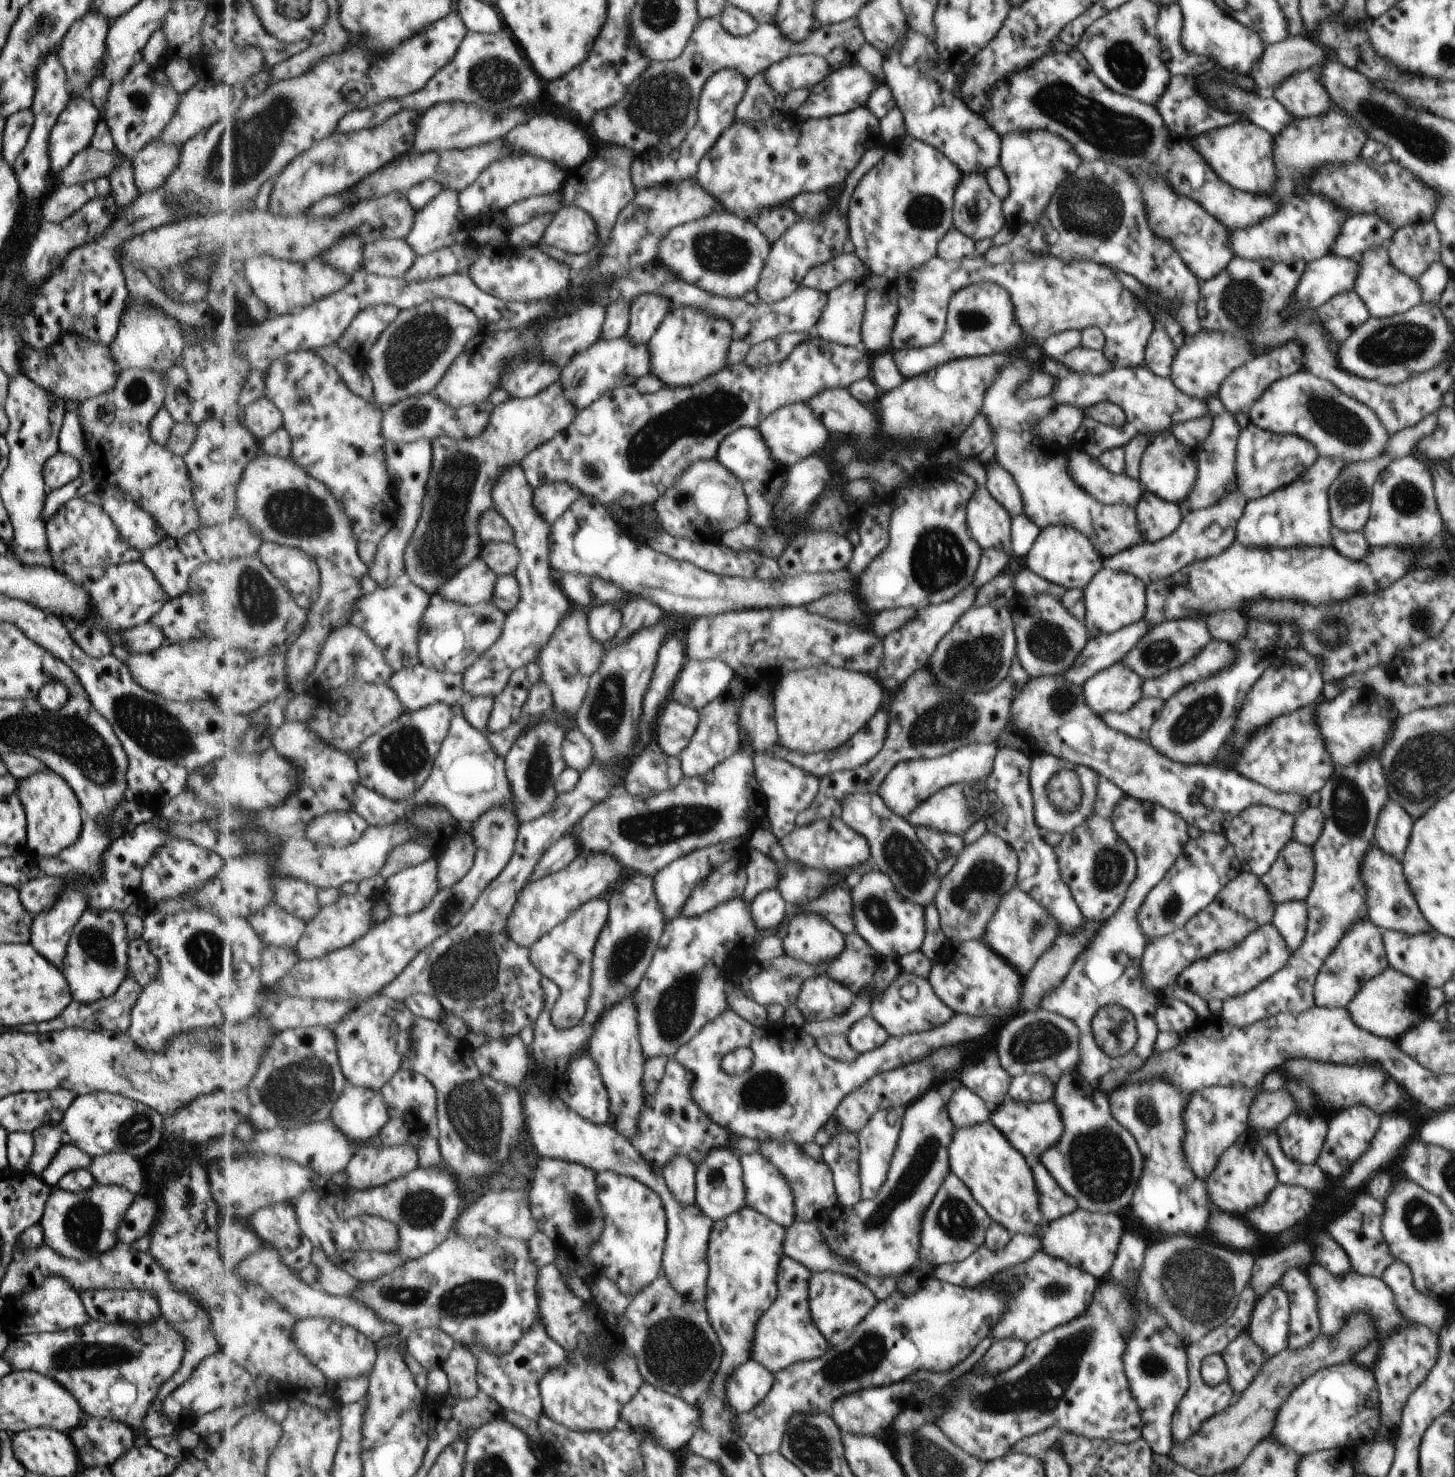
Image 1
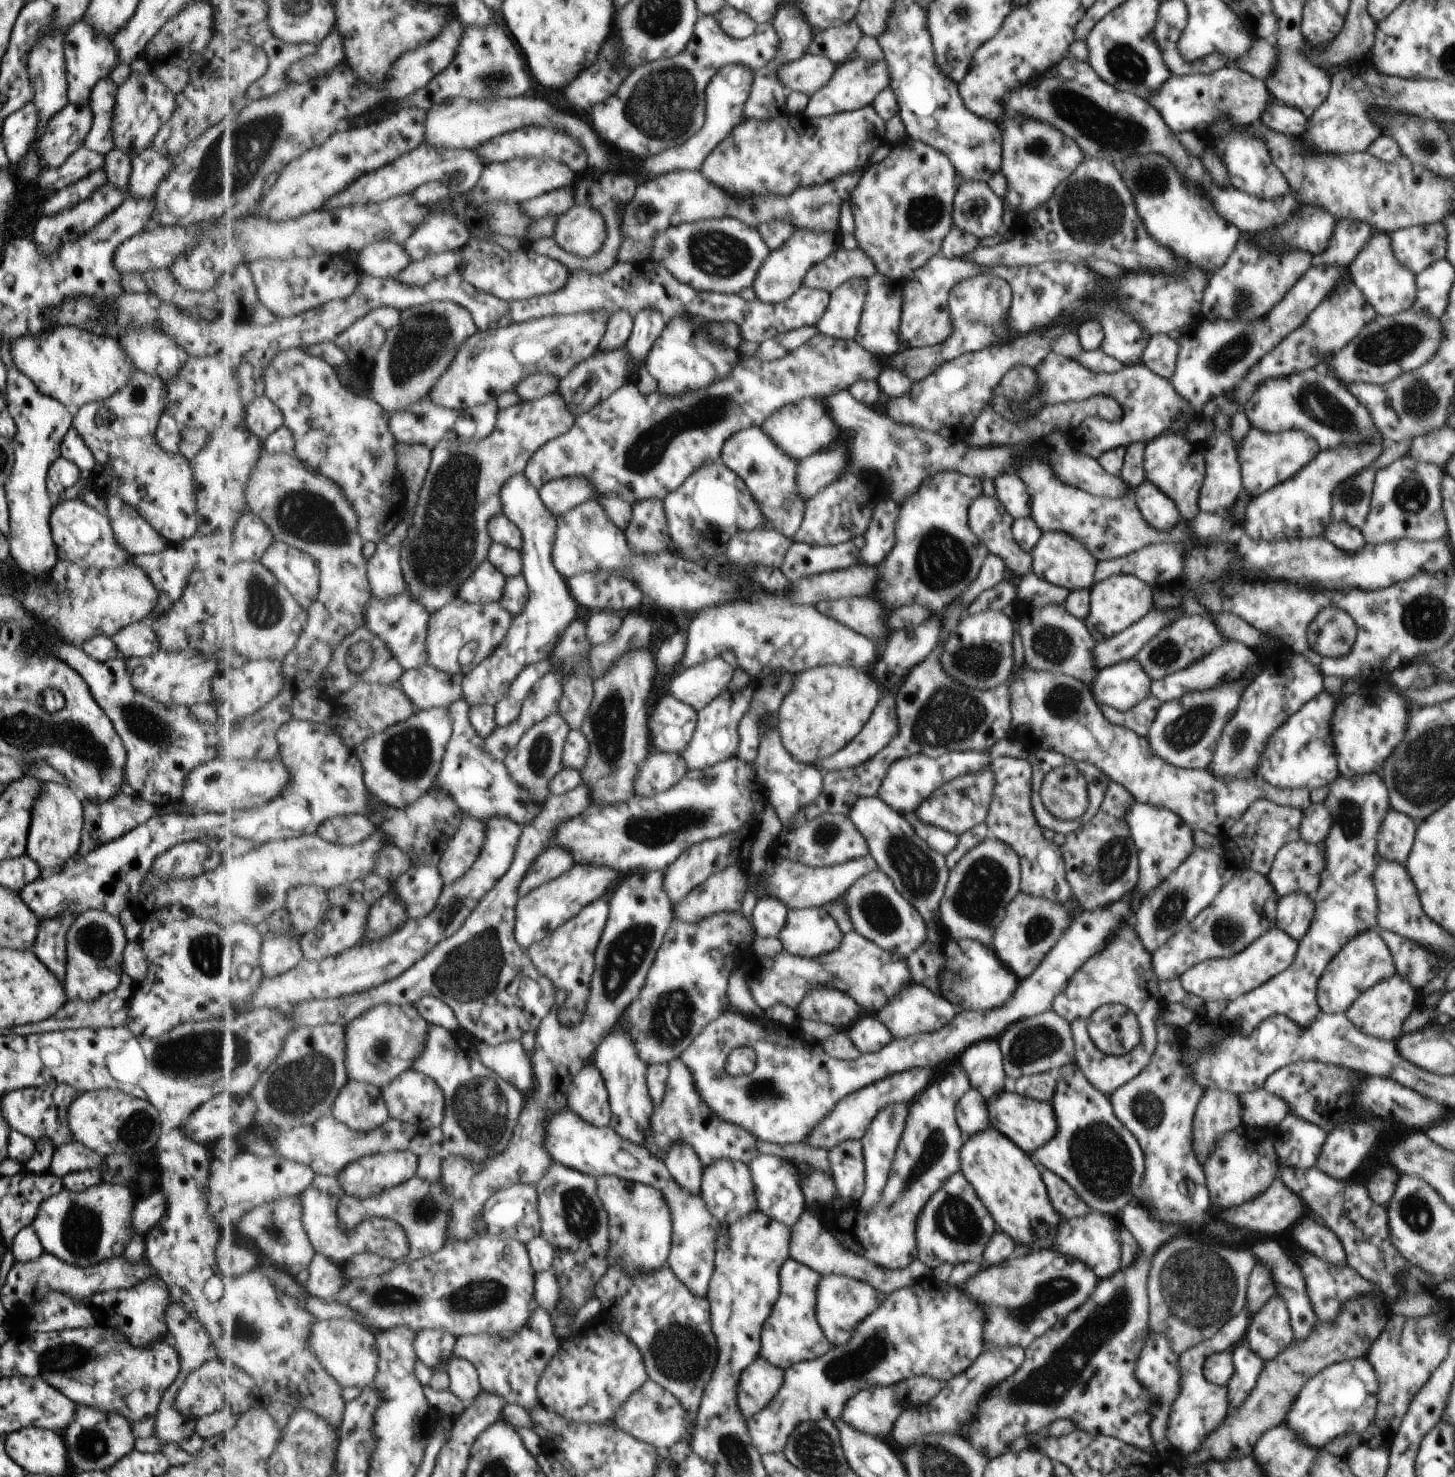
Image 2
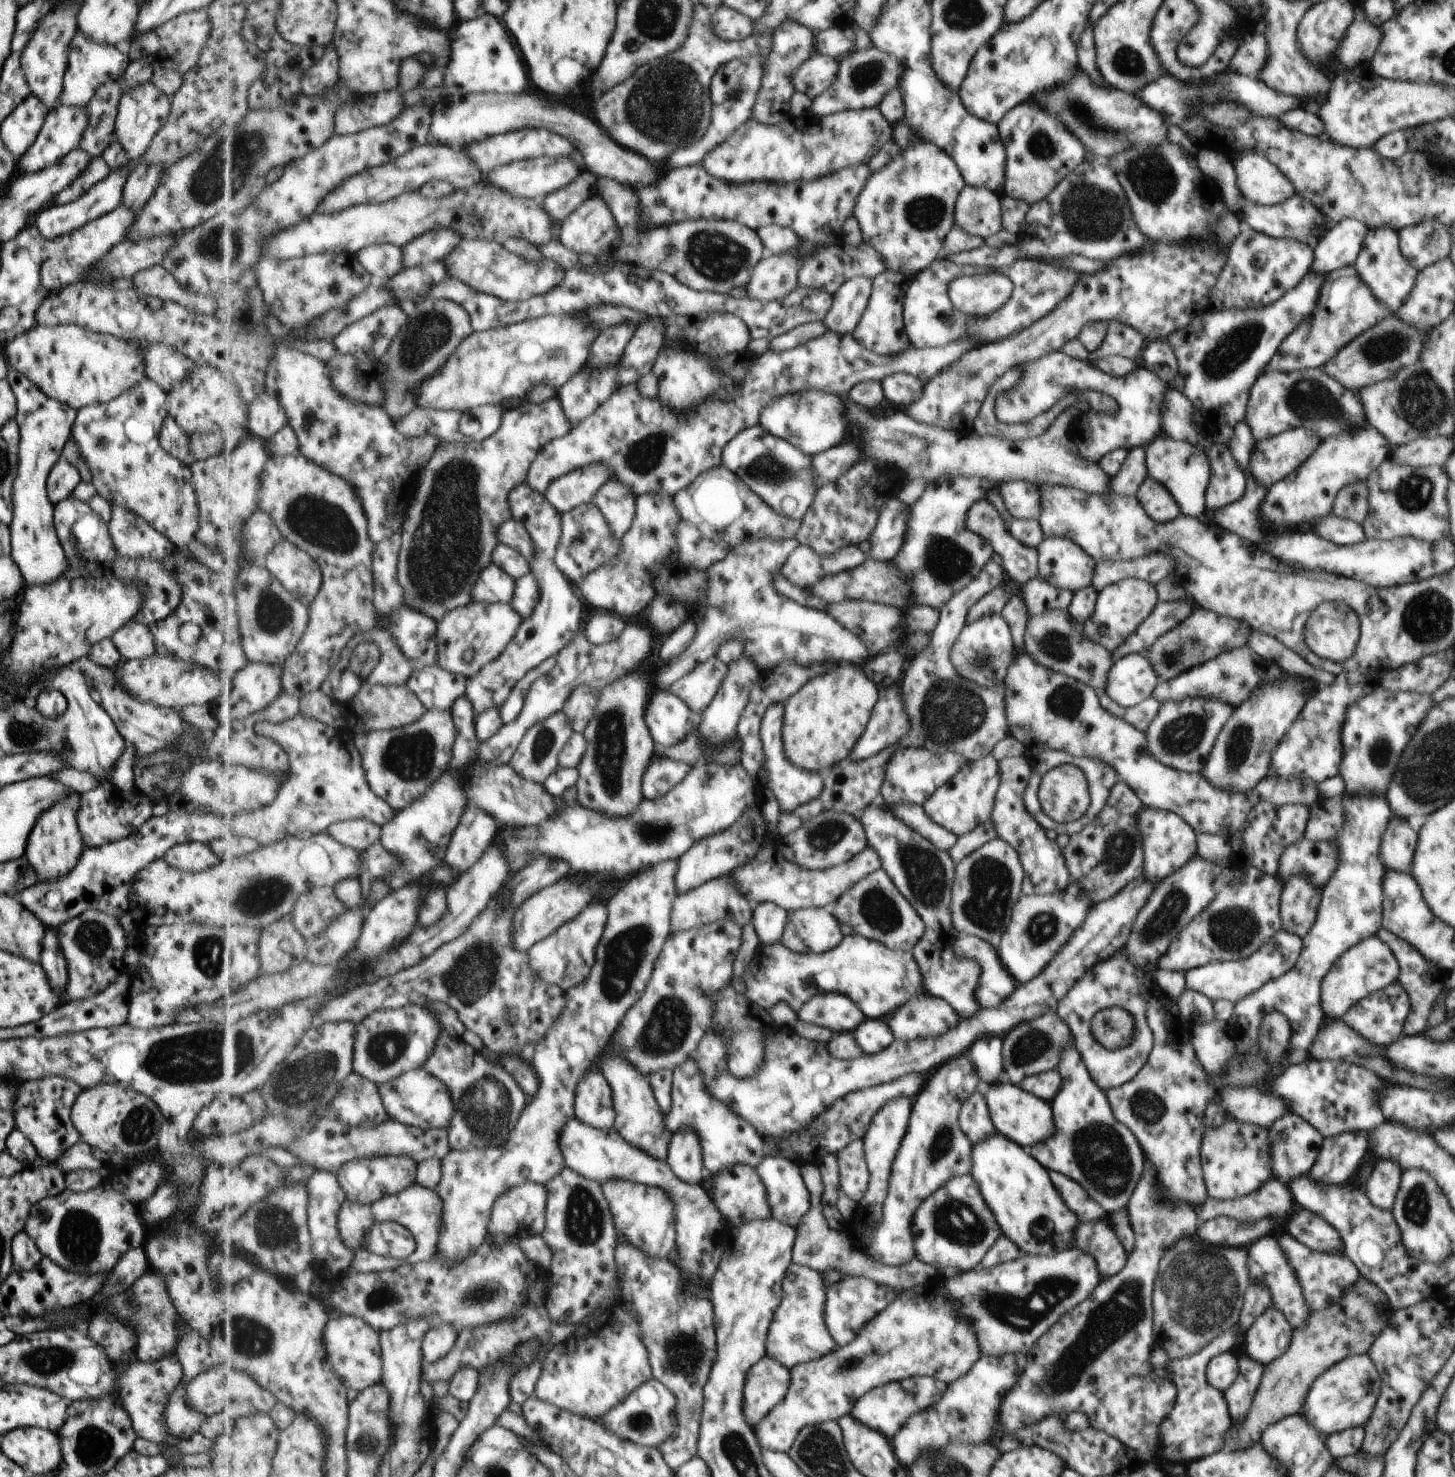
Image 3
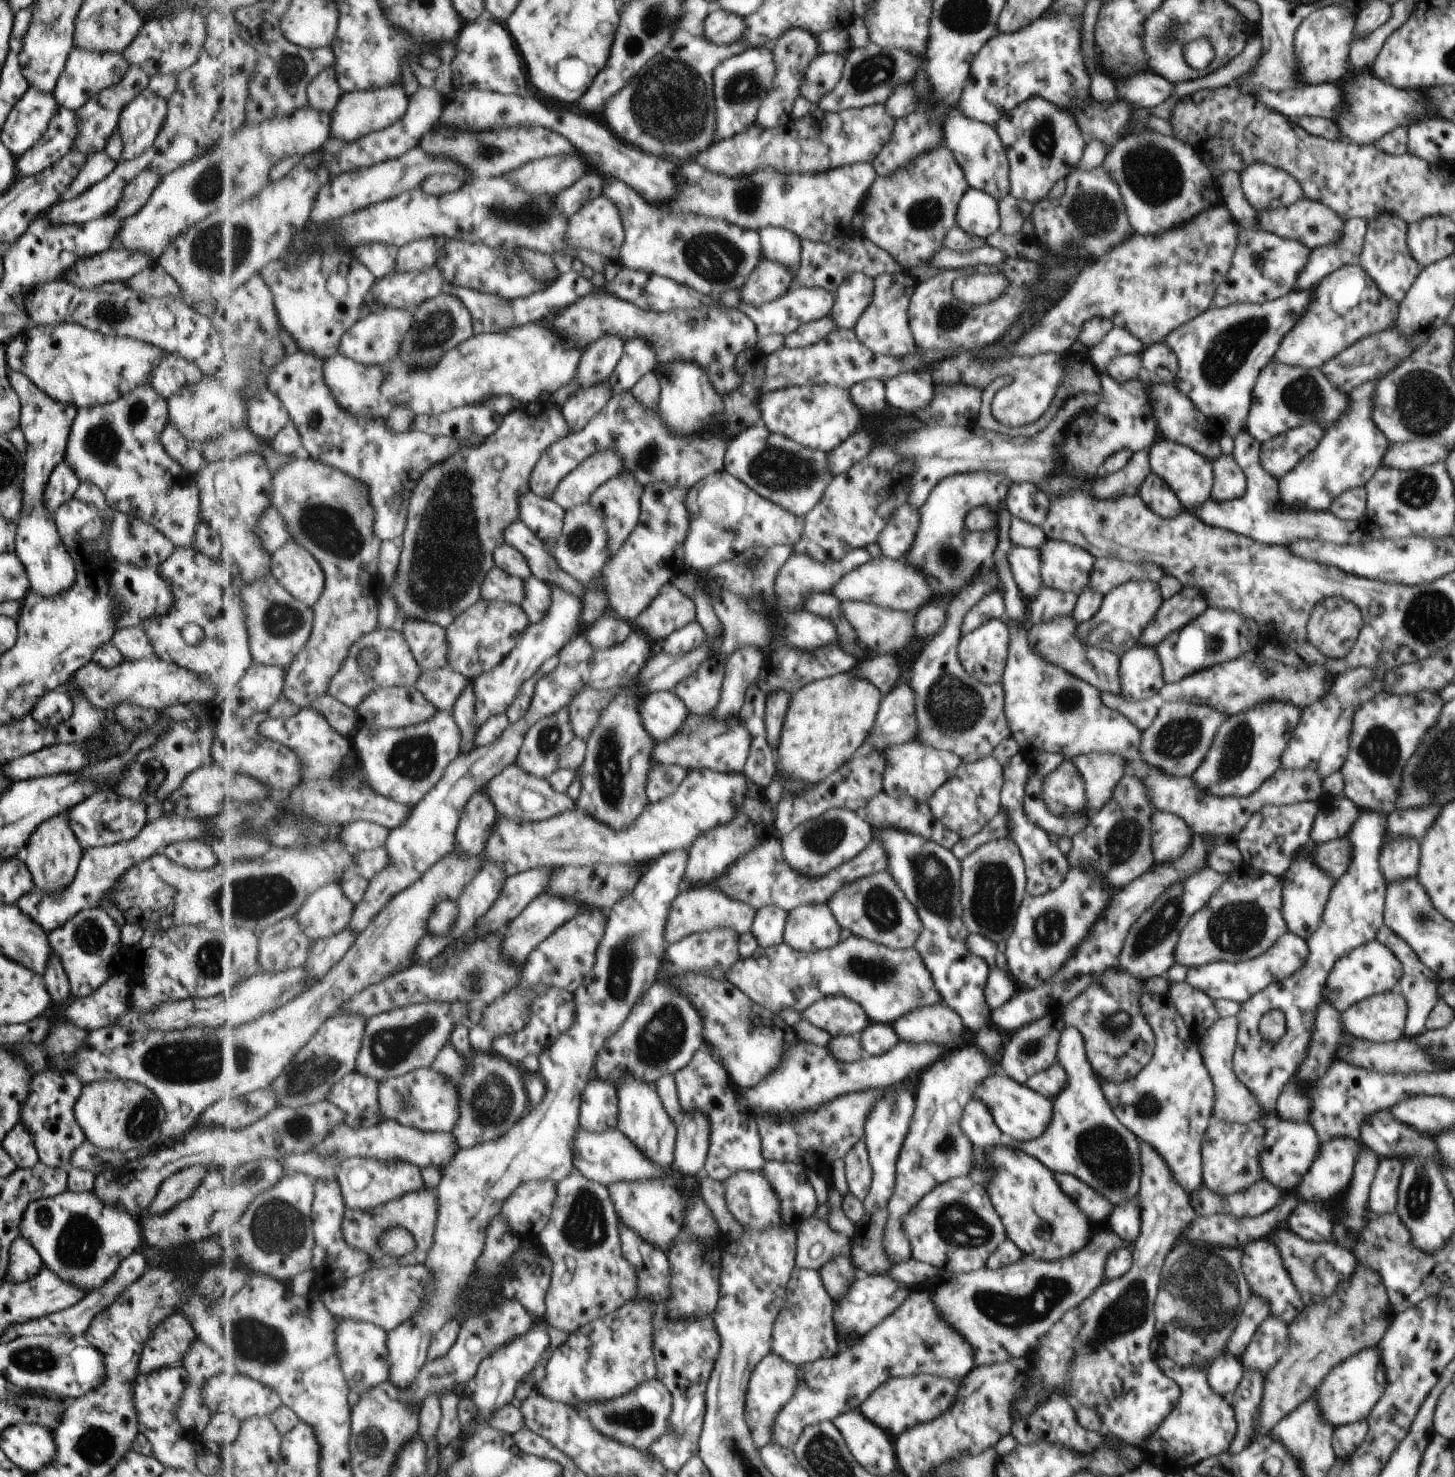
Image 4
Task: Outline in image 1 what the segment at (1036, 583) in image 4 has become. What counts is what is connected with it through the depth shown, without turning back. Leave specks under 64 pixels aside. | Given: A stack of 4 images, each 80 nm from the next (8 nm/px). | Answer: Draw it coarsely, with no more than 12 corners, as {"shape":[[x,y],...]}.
{"shape":[[977,486],[968,531],[983,550],[1010,552],[1010,513]]}

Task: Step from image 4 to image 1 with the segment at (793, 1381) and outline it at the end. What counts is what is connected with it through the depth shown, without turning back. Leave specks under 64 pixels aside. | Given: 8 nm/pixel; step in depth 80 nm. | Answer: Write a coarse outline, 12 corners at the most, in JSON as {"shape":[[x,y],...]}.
{"shape":[[751,1358],[727,1381],[739,1414],[766,1399],[777,1374]]}

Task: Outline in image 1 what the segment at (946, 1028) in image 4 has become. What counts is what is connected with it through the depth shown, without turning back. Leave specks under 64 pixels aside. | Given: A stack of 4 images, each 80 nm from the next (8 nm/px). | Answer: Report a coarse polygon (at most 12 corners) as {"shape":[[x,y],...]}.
{"shape":[[900,972],[872,1017],[888,1036],[937,1029],[954,1014],[927,979]]}

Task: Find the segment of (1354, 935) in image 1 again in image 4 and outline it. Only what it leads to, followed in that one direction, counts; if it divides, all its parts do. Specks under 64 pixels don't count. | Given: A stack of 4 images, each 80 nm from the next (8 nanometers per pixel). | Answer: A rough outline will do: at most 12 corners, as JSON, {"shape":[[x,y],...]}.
{"shape":[[1375,940],[1334,962],[1325,1000],[1340,1014],[1391,992],[1402,963]]}

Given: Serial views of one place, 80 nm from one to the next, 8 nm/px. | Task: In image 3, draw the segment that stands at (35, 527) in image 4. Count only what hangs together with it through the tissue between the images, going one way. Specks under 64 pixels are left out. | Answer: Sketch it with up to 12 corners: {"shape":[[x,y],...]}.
{"shape":[[11,367],[20,436],[9,555],[26,585],[70,562],[54,531],[46,478],[76,410]]}

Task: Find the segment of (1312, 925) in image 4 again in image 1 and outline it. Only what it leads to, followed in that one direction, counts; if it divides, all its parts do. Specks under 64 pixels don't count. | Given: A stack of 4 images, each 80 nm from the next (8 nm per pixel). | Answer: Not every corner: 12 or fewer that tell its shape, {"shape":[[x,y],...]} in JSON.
{"shape":[[1304,900],[1274,909],[1272,925],[1294,953],[1303,941],[1308,914]]}

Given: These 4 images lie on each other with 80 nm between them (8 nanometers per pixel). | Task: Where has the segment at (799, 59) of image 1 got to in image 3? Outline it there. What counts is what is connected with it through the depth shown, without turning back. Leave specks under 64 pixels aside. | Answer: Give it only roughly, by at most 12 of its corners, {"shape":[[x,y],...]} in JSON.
{"shape":[[815,52],[794,73],[815,100],[838,78],[841,61]]}

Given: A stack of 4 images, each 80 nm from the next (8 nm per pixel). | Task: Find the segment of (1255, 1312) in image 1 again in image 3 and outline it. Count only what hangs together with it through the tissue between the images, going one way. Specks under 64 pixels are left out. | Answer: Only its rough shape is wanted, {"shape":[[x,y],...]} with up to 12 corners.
{"shape":[[1269,1306],[1243,1336],[1265,1367],[1287,1350],[1293,1328]]}

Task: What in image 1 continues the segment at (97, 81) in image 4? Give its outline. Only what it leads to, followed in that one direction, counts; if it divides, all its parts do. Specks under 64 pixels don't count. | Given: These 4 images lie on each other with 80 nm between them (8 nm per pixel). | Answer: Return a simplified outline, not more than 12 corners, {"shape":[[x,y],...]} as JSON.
{"shape":[[89,10],[55,54],[70,96],[100,74],[109,22]]}

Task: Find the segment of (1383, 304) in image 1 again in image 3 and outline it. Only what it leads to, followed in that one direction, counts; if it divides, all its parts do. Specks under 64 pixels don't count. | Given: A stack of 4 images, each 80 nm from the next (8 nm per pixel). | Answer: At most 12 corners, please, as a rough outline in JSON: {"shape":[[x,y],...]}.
{"shape":[[1389,225],[1368,229],[1352,265],[1391,312],[1417,270]]}

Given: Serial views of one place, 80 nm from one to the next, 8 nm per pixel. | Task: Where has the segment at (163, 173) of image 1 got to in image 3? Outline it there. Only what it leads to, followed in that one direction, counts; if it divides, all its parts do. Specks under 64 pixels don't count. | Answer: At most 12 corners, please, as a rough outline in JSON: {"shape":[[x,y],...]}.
{"shape":[[138,164],[122,186],[121,205],[138,211],[162,172]]}

